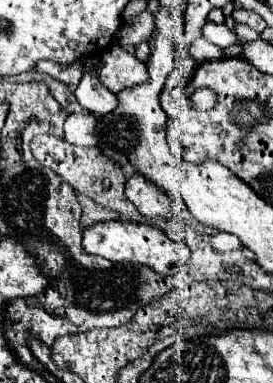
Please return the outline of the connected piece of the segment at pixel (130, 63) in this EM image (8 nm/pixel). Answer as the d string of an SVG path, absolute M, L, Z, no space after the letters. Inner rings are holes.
M114 43L102 53L100 81L112 93L120 93L122 89L128 89L146 81L146 63L136 59L130 51L120 47L118 43Z

